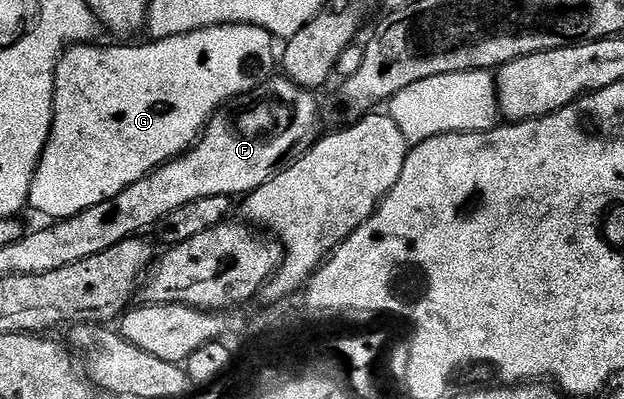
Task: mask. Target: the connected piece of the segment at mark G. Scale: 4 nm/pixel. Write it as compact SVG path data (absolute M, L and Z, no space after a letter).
M227 23L217 27L198 29L194 33L182 33L178 37L152 39L148 43L140 43L137 47L96 47L97 45L73 45L67 50L56 66L56 88L54 89L54 113L52 114L52 132L48 138L46 149L38 161L38 169L34 173L34 181L30 185L28 207L38 214L45 215L45 220L59 221L72 219L78 213L90 209L94 205L109 203L122 189L134 185L142 177L146 177L163 163L169 163L183 155L196 143L204 133L204 126L212 120L215 111L219 111L226 103L250 93L255 87L261 87L266 80L273 78L278 67L278 47L273 35L266 29L246 25L245 23Z

